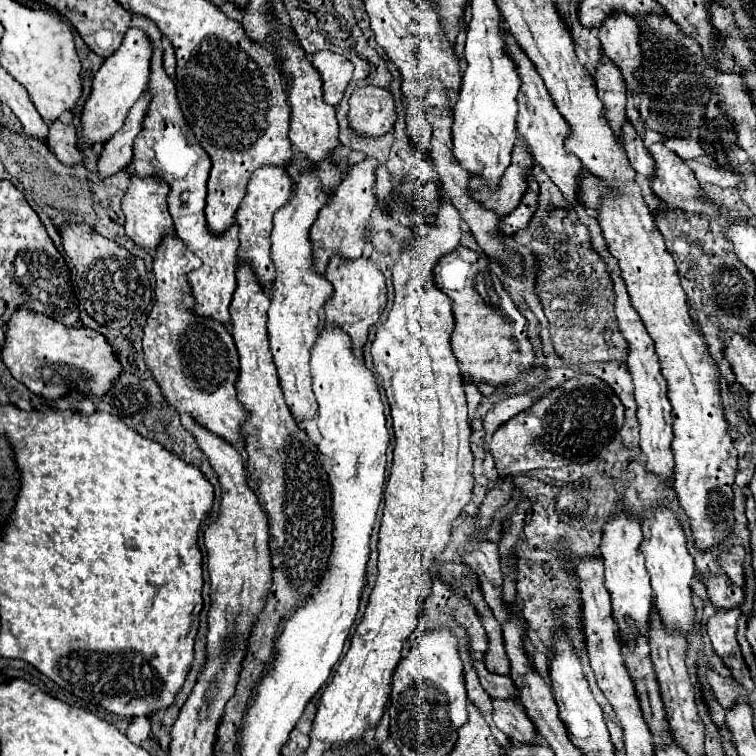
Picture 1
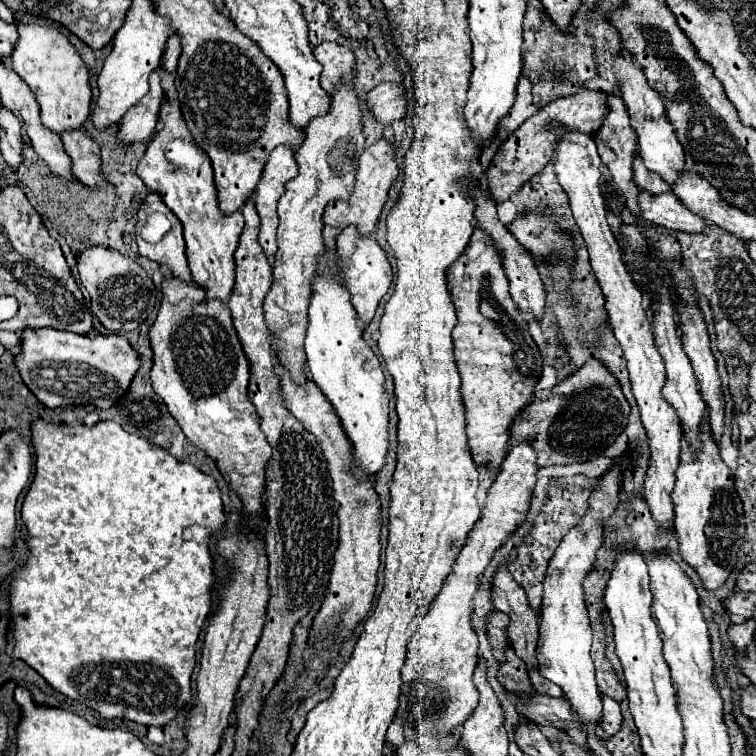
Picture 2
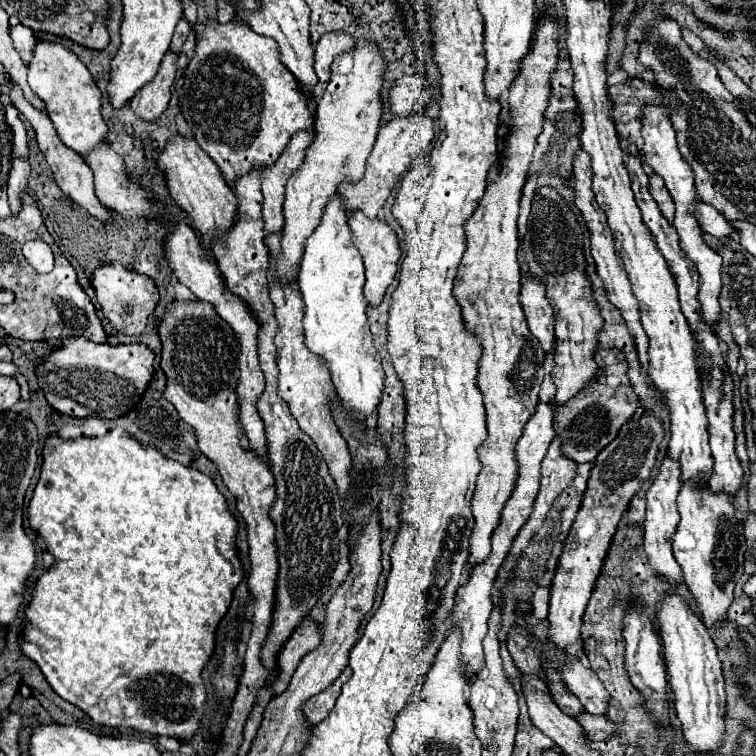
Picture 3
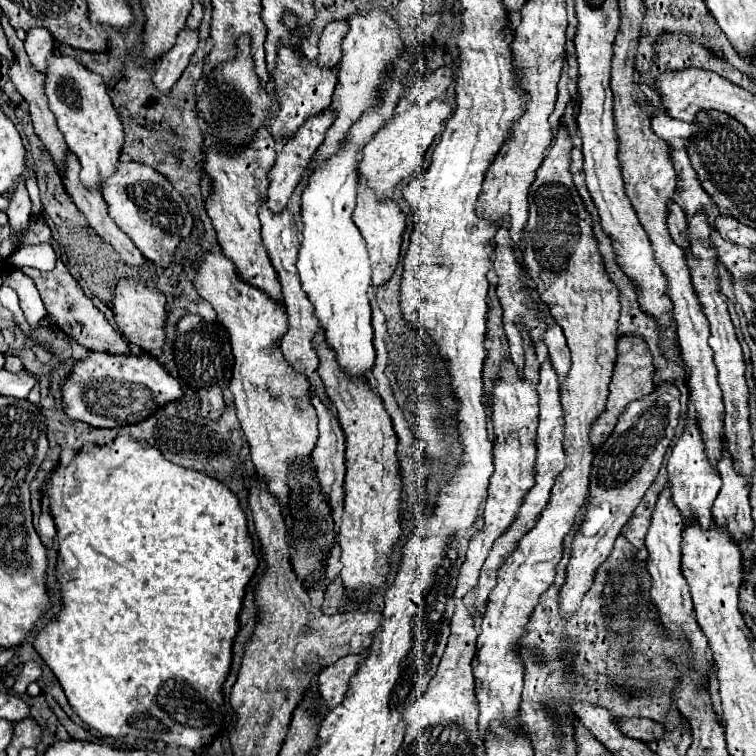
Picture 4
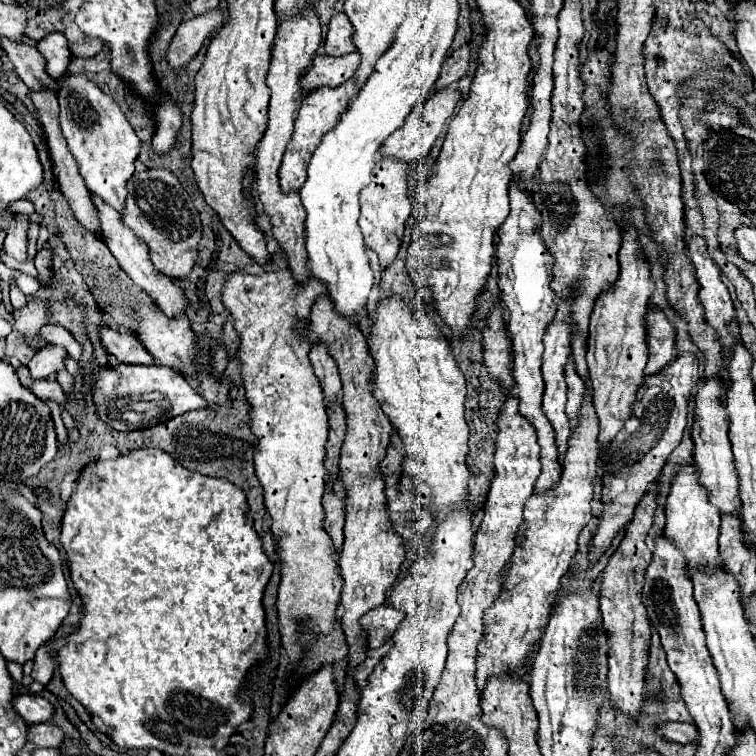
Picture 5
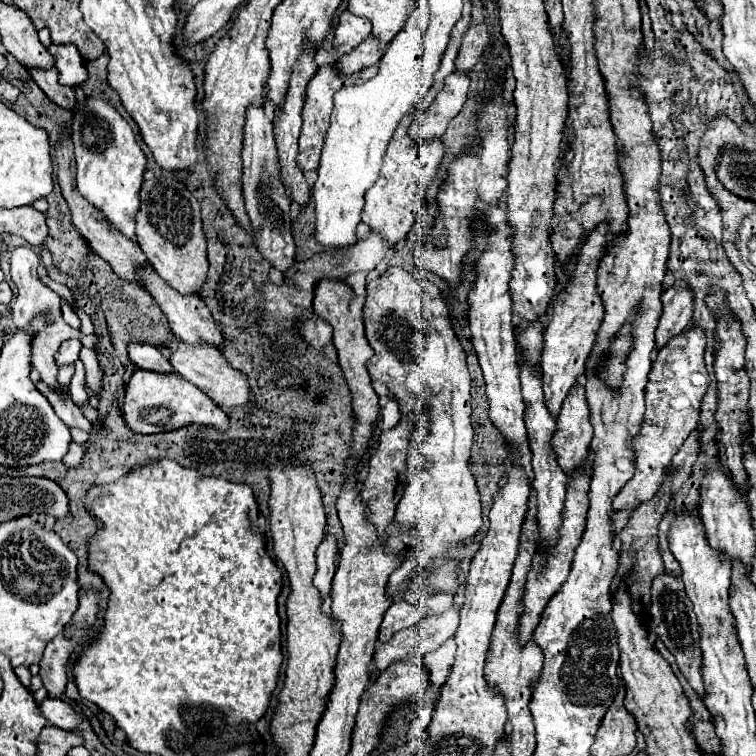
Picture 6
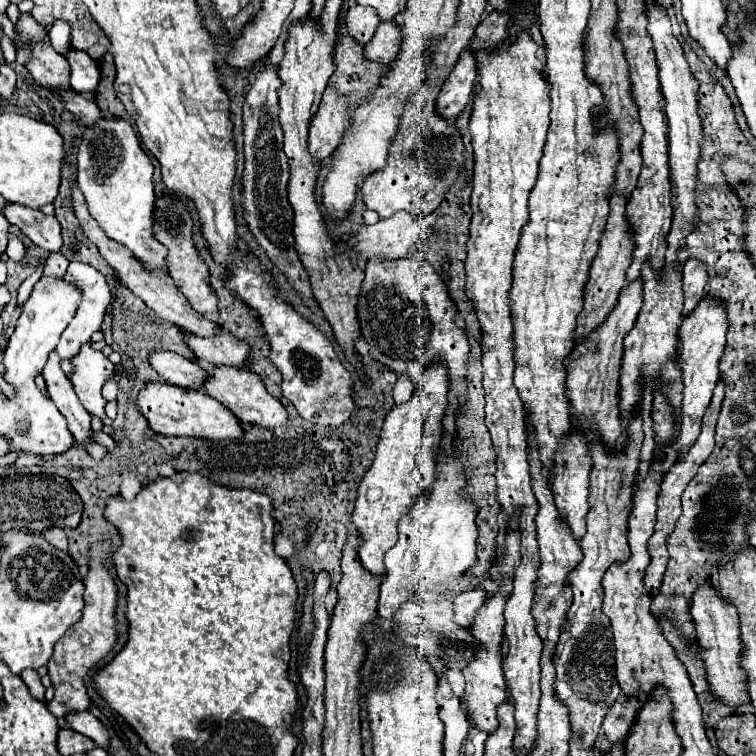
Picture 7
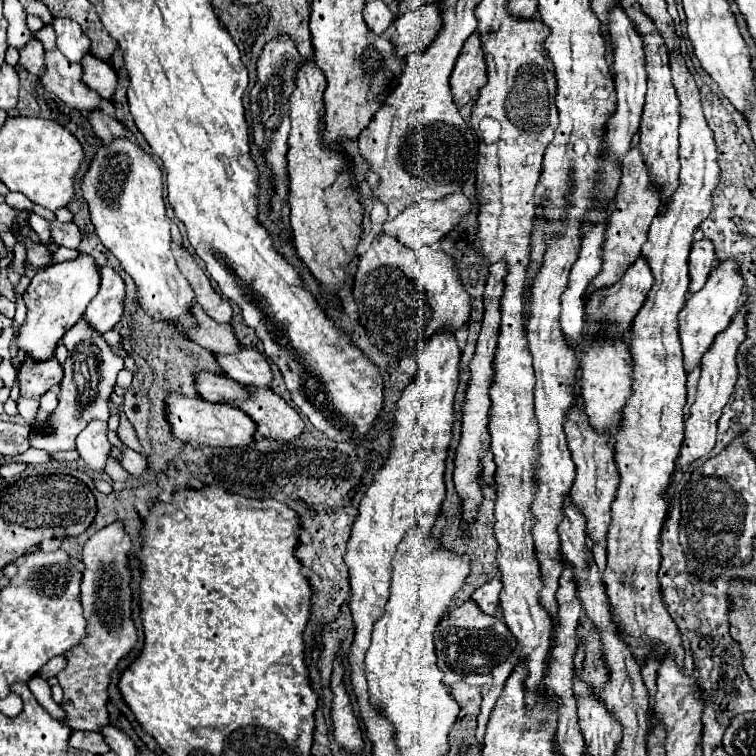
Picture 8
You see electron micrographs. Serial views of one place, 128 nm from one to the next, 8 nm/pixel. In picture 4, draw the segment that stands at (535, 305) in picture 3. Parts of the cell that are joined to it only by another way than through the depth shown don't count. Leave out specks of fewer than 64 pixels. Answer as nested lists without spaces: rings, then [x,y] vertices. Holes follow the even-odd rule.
[[[546,316],[546,324],[548,324],[548,330],[546,330],[544,342],[548,346],[548,354],[552,358],[552,364],[554,364],[554,370],[558,374],[558,378],[566,378],[568,376],[568,370],[572,366],[568,344],[564,340],[562,328],[554,322],[552,316]]]

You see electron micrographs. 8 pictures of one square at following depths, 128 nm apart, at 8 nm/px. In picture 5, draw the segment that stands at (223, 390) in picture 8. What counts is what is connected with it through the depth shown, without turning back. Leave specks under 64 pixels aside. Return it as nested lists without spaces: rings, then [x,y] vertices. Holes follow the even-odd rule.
[[[102,328],[100,338],[104,348],[124,364],[154,364],[152,354],[146,348],[142,348],[140,340],[134,334],[124,336],[110,328]]]

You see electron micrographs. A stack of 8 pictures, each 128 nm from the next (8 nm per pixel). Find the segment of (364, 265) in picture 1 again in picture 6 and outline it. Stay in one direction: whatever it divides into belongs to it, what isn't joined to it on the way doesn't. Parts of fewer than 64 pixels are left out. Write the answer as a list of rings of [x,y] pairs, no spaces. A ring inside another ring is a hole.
[[[416,104],[412,112],[408,112],[400,126],[396,128],[396,134],[392,136],[388,144],[388,152],[384,156],[384,166],[380,170],[380,178],[376,184],[366,192],[366,204],[362,212],[362,220],[370,224],[370,228],[376,228],[392,246],[402,240],[408,230],[426,214],[428,204],[424,200],[424,194],[428,186],[432,186],[432,180],[440,174],[440,162],[444,158],[444,140],[428,140],[424,146],[418,146],[408,136],[408,128],[412,124],[412,116],[420,112],[420,106]]]

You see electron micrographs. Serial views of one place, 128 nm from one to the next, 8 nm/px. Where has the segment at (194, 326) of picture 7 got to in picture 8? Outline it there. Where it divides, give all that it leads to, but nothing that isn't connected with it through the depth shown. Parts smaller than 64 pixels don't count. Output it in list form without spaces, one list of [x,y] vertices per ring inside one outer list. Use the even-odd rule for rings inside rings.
[[[200,304],[192,306],[192,316],[196,318],[196,330],[192,330],[190,338],[212,354],[236,354],[240,352],[240,340],[230,324],[220,324],[212,320]]]

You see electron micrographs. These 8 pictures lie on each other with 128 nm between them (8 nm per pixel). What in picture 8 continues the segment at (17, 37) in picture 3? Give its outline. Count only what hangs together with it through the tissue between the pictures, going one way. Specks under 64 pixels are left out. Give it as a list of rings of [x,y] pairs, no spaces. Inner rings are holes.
[[[88,54],[88,56],[82,58],[82,68],[84,68],[82,82],[88,88],[96,90],[102,98],[112,100],[114,90],[118,86],[116,70],[108,62],[104,62],[104,60],[100,60],[100,58],[92,56],[92,54]]]

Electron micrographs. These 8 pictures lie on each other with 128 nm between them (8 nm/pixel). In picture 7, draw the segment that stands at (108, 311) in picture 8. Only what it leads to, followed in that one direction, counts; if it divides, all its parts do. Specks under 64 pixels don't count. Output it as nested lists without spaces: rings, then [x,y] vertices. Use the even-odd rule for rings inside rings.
[[[70,262],[68,272],[66,272],[66,280],[72,282],[72,284],[78,284],[78,286],[84,290],[84,300],[82,300],[82,304],[80,304],[80,308],[78,308],[74,320],[68,324],[68,328],[64,330],[64,334],[62,334],[62,338],[60,338],[60,344],[58,344],[58,348],[56,348],[56,352],[60,354],[60,358],[72,358],[72,356],[80,350],[80,346],[82,346],[84,342],[88,342],[90,336],[102,328],[104,316],[106,316],[108,306],[110,306],[110,302],[112,302],[112,290],[110,290],[110,286],[108,286],[106,276],[104,276],[100,270],[96,270],[96,268],[88,266],[88,264]]]

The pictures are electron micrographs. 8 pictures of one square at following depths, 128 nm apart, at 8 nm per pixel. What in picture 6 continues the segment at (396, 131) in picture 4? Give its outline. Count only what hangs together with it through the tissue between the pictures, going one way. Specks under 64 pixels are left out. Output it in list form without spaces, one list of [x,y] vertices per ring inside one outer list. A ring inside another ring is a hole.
[[[452,72],[444,80],[444,88],[436,94],[434,102],[414,118],[410,136],[416,144],[424,144],[446,132],[448,122],[462,110],[468,96],[468,72]]]

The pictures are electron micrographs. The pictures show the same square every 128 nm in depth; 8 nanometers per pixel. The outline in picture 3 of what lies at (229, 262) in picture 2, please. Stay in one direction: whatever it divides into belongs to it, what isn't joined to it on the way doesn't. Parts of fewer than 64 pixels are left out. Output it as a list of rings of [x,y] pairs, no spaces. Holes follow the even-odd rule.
[[[182,136],[168,140],[164,152],[158,158],[158,166],[166,174],[170,196],[176,200],[178,206],[182,206],[190,214],[196,232],[208,234],[212,238],[218,232],[224,232],[228,224],[232,224],[238,200],[228,188],[220,168],[214,164],[212,158],[208,158],[208,154],[202,152],[196,140],[186,140]]]

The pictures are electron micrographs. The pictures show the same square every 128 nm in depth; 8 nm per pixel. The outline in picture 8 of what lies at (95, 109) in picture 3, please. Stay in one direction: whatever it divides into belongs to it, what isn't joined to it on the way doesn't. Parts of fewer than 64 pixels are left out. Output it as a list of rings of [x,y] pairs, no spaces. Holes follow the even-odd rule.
[[[118,138],[98,148],[90,170],[82,178],[82,190],[96,234],[138,286],[138,304],[152,320],[176,328],[176,344],[180,344],[180,338],[186,338],[184,332],[196,326],[192,320],[196,294],[172,256],[170,220],[166,216],[164,182],[158,164],[140,146]]]

